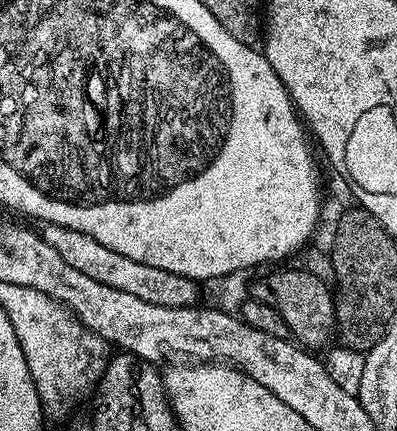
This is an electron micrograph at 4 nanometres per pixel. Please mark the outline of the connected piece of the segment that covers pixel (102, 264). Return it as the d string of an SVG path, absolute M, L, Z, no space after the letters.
M44 224L39 234L66 263L74 266L74 270L82 270L86 278L94 278L94 282L102 282L102 286L114 286L114 290L134 294L134 298L142 298L142 302L150 302L154 306L187 308L197 303L197 281L170 274L170 270L158 270L156 266L134 262L134 258L122 258L122 254L114 254L114 250L106 250L106 246L94 242L90 234L82 234L57 224Z

